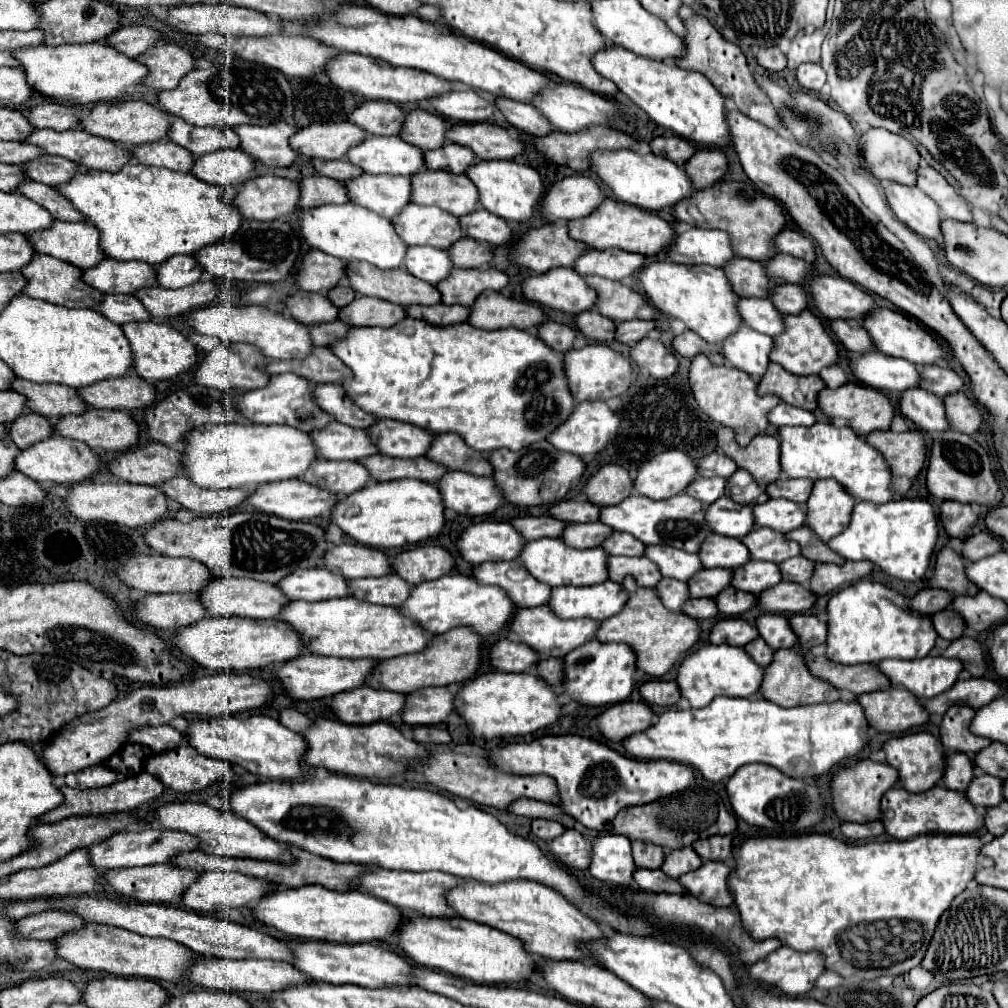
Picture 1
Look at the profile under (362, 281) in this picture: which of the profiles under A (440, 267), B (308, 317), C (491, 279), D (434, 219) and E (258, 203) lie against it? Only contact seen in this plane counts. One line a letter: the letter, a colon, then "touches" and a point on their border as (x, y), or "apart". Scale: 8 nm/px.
A: touches (416, 277)
B: apart
C: touches (438, 292)
D: apart
E: apart

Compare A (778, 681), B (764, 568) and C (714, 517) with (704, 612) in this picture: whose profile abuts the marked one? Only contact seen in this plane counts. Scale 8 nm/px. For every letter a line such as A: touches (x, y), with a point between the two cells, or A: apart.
A: apart
B: apart
C: apart

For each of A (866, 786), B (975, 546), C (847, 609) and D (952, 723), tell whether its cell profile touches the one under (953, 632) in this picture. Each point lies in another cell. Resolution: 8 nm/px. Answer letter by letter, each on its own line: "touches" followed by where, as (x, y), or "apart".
A: apart
B: apart
C: touches (933, 626)
D: apart

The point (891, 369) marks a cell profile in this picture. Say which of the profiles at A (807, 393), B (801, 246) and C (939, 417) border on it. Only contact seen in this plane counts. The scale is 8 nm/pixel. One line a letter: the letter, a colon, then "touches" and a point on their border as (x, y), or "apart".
A: apart
B: apart
C: touches (908, 388)

